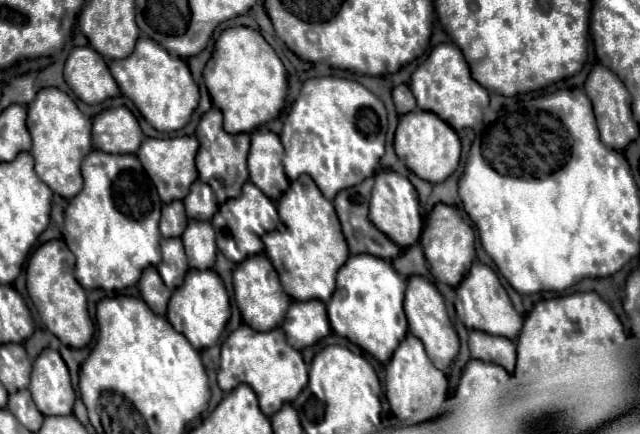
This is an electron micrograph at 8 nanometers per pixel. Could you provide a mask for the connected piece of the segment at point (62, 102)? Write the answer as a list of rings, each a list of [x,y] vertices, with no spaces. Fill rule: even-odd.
[[[43,88],[27,106],[27,112],[27,128],[33,138],[31,156],[35,158],[37,176],[49,184],[55,194],[73,198],[83,184],[81,162],[91,152],[91,120],[85,118],[77,104],[57,88]]]

